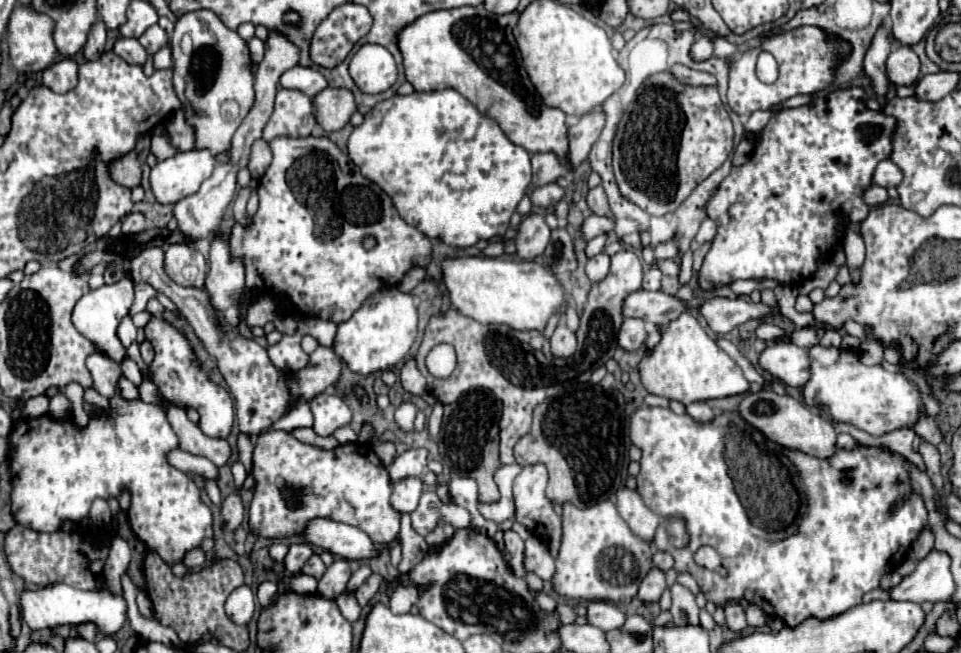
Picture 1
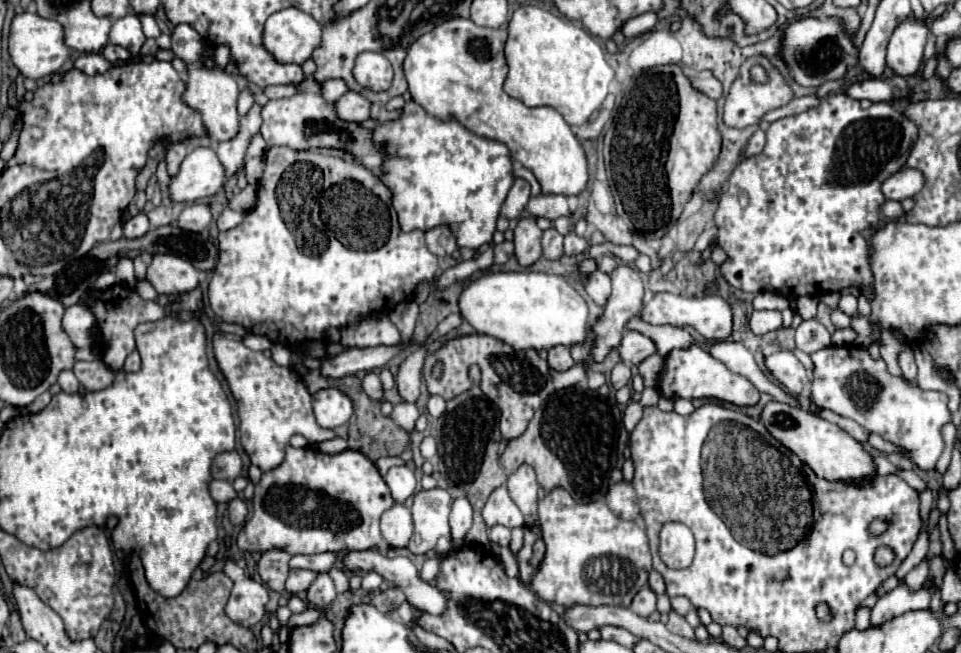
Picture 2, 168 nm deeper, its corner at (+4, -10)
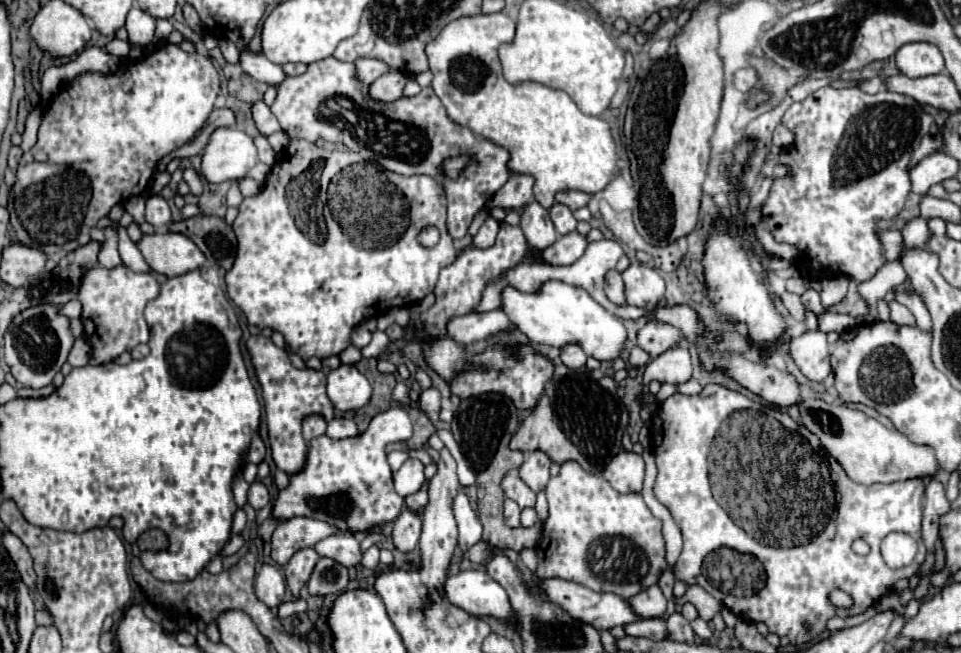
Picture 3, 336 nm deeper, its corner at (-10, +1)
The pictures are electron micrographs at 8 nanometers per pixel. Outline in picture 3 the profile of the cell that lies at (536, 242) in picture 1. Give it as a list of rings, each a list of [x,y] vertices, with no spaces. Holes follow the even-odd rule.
[[[537,201],[525,205],[525,211],[521,213],[521,223],[519,227],[523,229],[527,243],[533,249],[547,249],[549,245],[553,245],[559,237],[559,233],[555,231],[555,225],[549,217],[549,211],[543,209]]]

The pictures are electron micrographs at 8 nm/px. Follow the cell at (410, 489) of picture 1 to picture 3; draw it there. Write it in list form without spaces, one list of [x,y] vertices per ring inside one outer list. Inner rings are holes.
[[[403,509],[393,523],[395,547],[403,553],[409,553],[417,547],[419,535],[421,535],[421,515],[411,509]]]

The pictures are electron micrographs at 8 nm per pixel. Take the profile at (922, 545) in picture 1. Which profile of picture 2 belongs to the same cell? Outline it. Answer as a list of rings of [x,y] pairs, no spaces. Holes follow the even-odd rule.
[[[923,560],[917,568],[913,568],[913,570],[907,574],[907,588],[913,590],[913,592],[919,590],[919,588],[923,586],[927,574],[929,574],[929,560]]]

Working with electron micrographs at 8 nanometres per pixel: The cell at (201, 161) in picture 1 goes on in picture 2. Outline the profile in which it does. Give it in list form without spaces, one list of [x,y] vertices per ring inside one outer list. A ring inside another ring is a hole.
[[[193,148],[181,164],[181,170],[175,178],[171,178],[169,194],[175,202],[183,200],[201,200],[205,196],[213,196],[223,190],[225,184],[225,168],[217,160],[217,152],[213,148]]]

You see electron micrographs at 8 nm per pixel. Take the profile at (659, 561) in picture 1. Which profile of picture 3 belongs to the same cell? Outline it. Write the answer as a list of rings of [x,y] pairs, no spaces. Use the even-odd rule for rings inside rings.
[[[665,569],[663,575],[661,575],[661,579],[659,579],[659,587],[663,589],[663,595],[665,595],[667,599],[673,597],[673,583],[675,583],[675,577],[673,577],[671,569]]]

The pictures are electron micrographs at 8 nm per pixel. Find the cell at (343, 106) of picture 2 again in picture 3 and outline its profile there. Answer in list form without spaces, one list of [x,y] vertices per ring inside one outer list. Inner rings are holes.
[[[399,71],[385,73],[383,77],[379,77],[377,81],[373,81],[369,85],[369,95],[371,95],[371,99],[381,101],[381,103],[397,101],[401,97],[405,81],[407,81],[407,75],[403,75]]]

